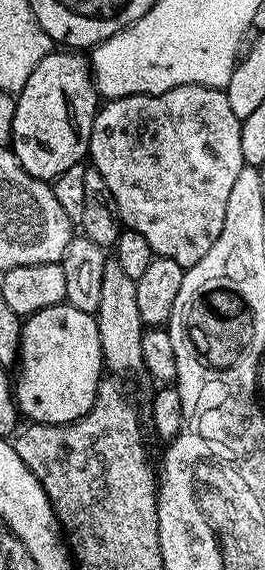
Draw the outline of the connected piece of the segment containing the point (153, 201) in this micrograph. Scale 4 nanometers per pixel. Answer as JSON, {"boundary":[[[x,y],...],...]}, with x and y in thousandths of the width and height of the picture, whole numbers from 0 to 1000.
{"boundary":[[[679,149],[664,156],[634,156],[600,167],[487,167],[389,179],[370,191],[370,204],[355,209],[347,233],[340,235],[340,261],[332,267],[336,284],[347,293],[374,300],[392,311],[396,323],[419,332],[423,346],[434,347],[434,360],[445,363],[442,377],[479,400],[543,416],[558,430],[581,439],[585,449],[645,453],[691,470],[740,465],[785,437],[830,416],[830,402],[845,402],[845,374],[860,374],[860,346],[891,311],[906,311],[906,296],[917,282],[906,265],[906,226],[913,211],[875,198],[860,186],[860,170],[849,158],[819,153],[770,153],[762,149]]]}

